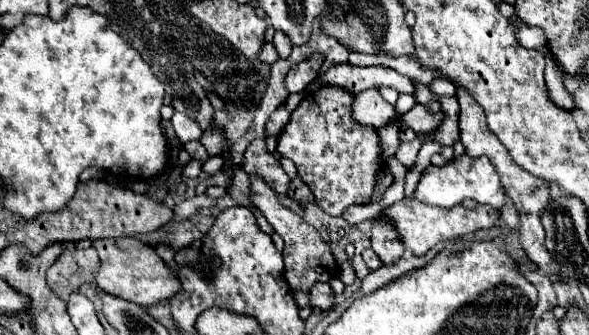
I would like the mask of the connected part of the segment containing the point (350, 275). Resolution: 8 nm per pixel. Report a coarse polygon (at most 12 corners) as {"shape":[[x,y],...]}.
{"shape":[[352,261],[340,263],[340,281],[352,285],[356,281],[356,271]]}

